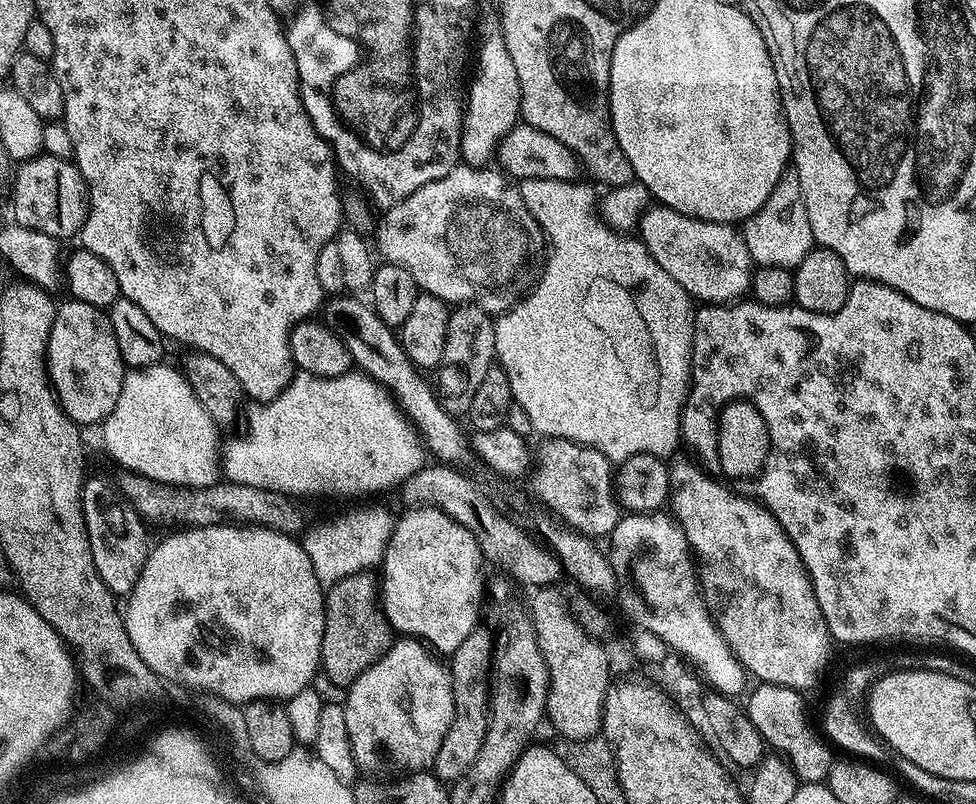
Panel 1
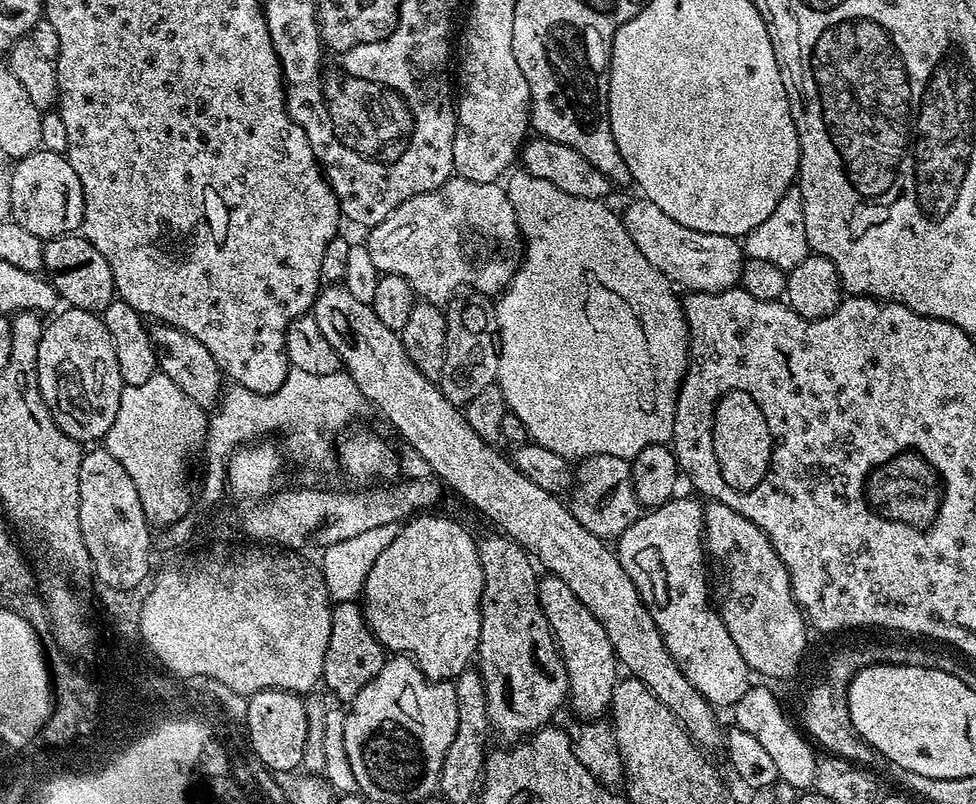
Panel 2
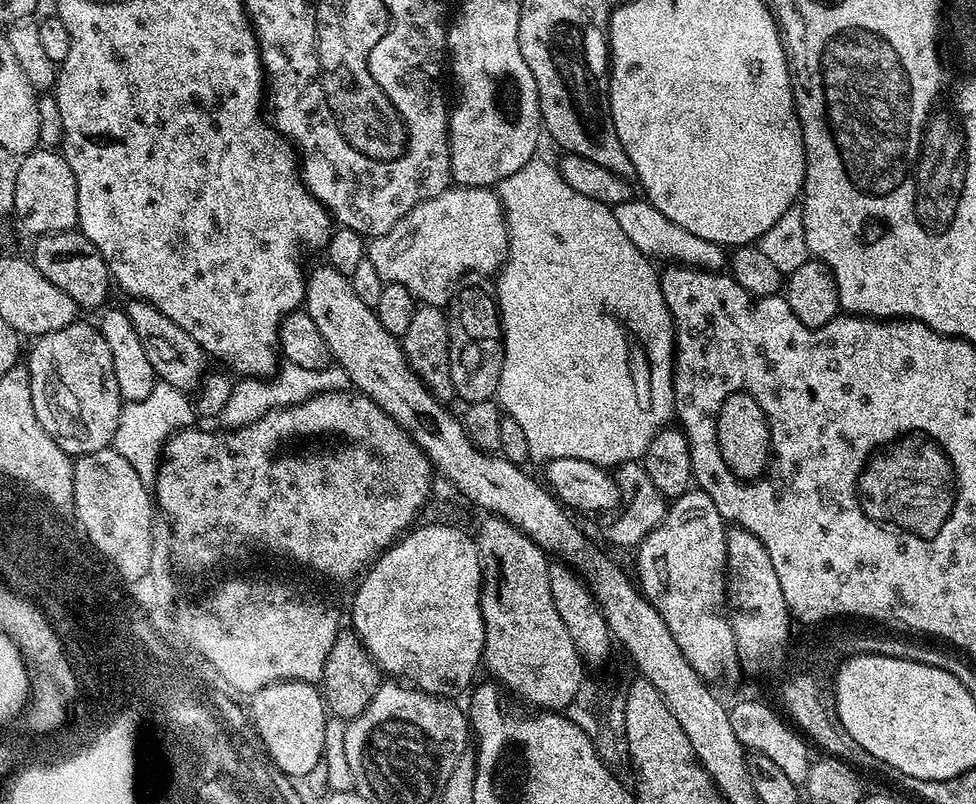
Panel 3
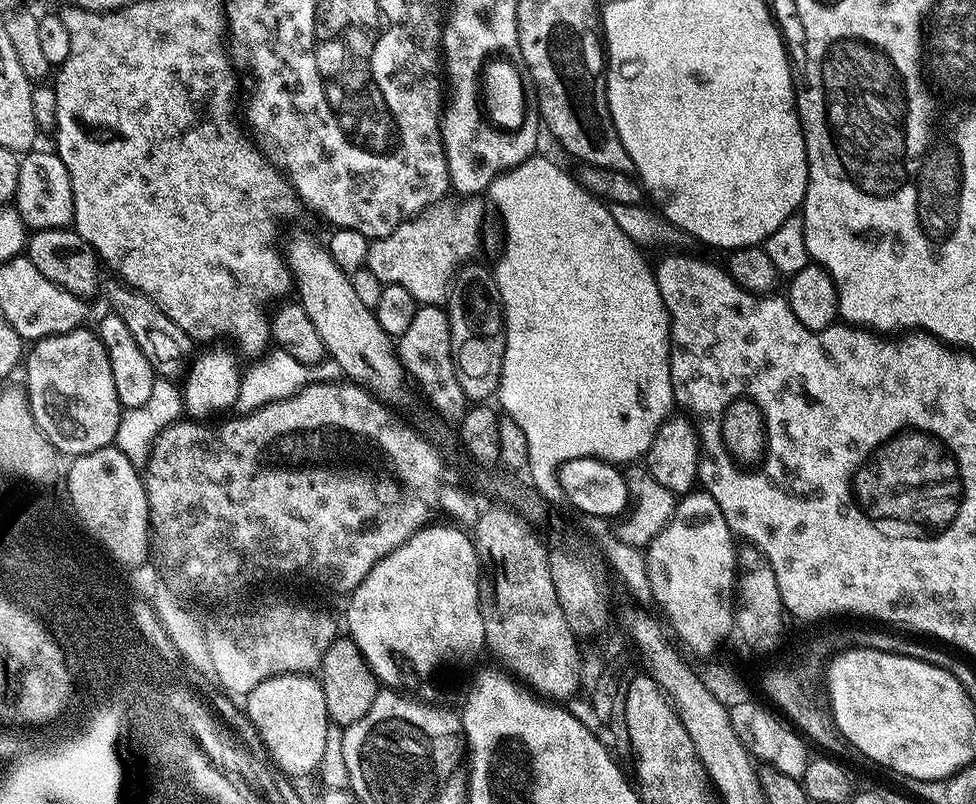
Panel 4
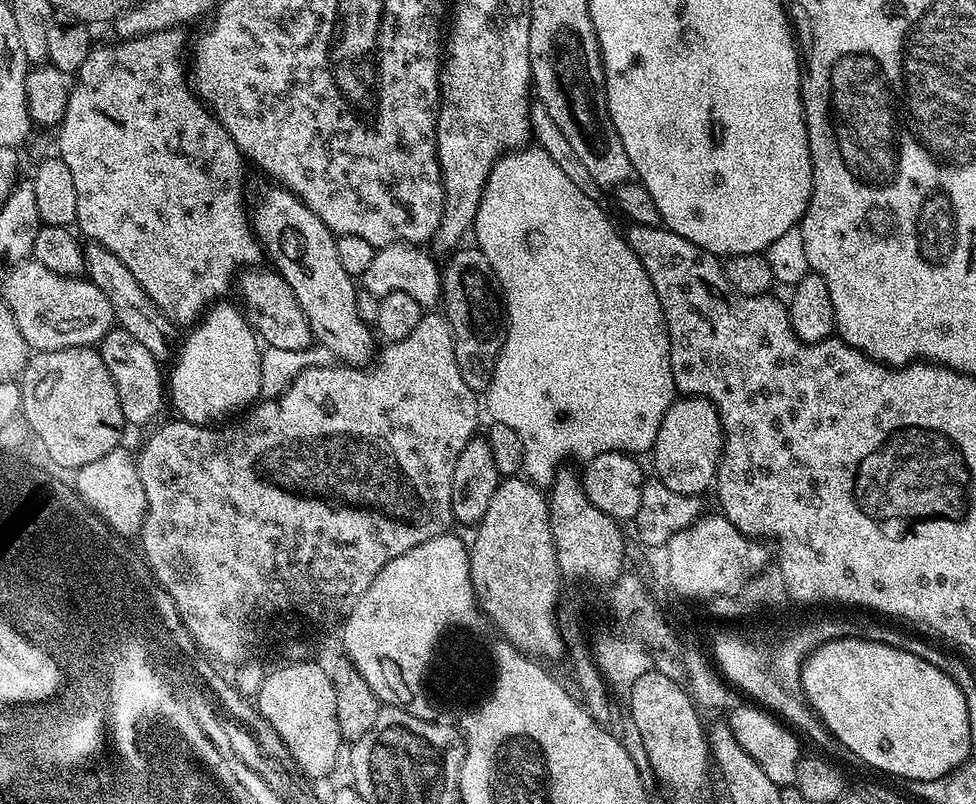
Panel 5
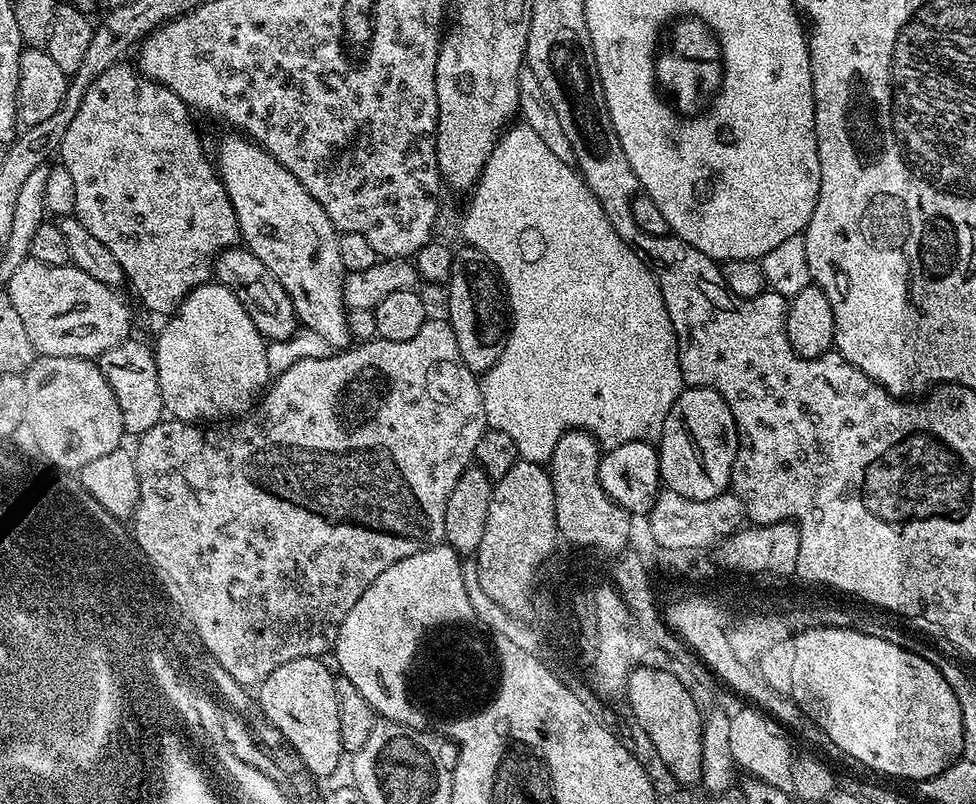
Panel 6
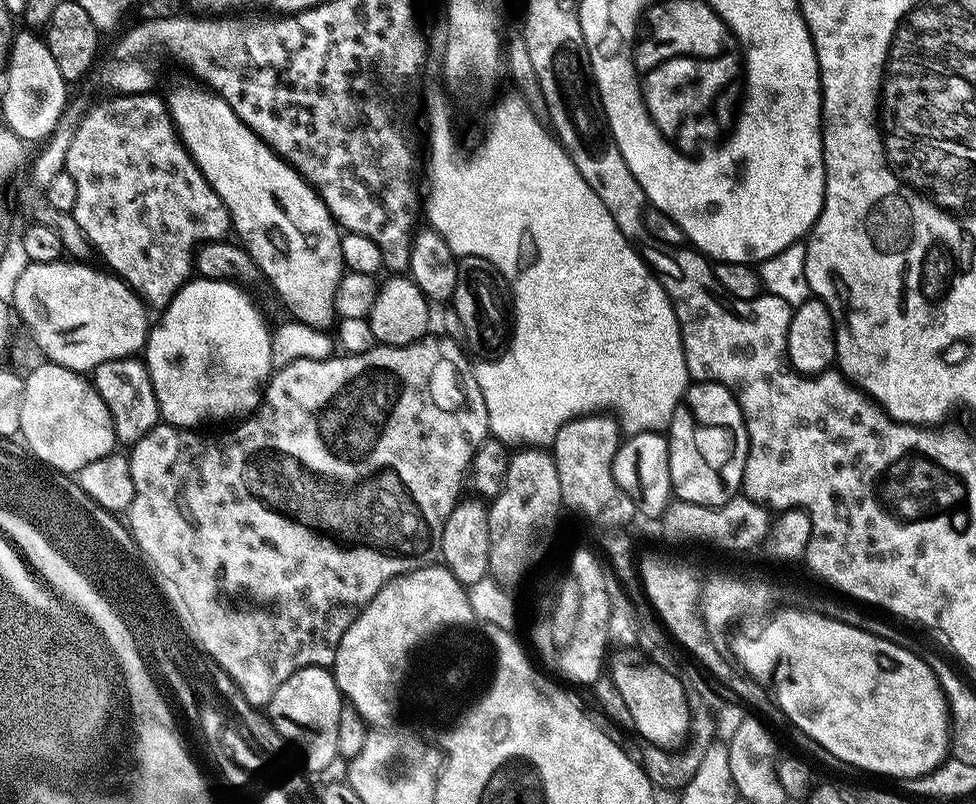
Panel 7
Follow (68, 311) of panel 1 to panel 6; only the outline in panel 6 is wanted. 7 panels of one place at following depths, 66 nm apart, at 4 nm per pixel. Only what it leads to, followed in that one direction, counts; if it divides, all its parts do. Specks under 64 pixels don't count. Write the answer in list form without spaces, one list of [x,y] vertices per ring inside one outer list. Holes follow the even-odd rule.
[[[37,355],[28,365],[23,377],[26,386],[26,432],[28,428],[33,442],[36,443],[35,451],[40,456],[48,453],[56,469],[79,470],[86,466],[86,462],[94,462],[94,458],[102,458],[102,454],[110,454],[121,447],[120,439],[125,439],[126,436],[122,414],[118,410],[114,390],[110,390],[110,382],[106,382],[95,359],[83,356]]]

